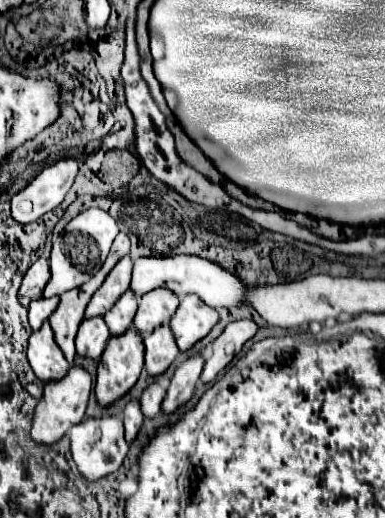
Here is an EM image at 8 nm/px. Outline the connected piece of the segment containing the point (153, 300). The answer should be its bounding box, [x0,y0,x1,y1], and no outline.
[134,289,178,339]

